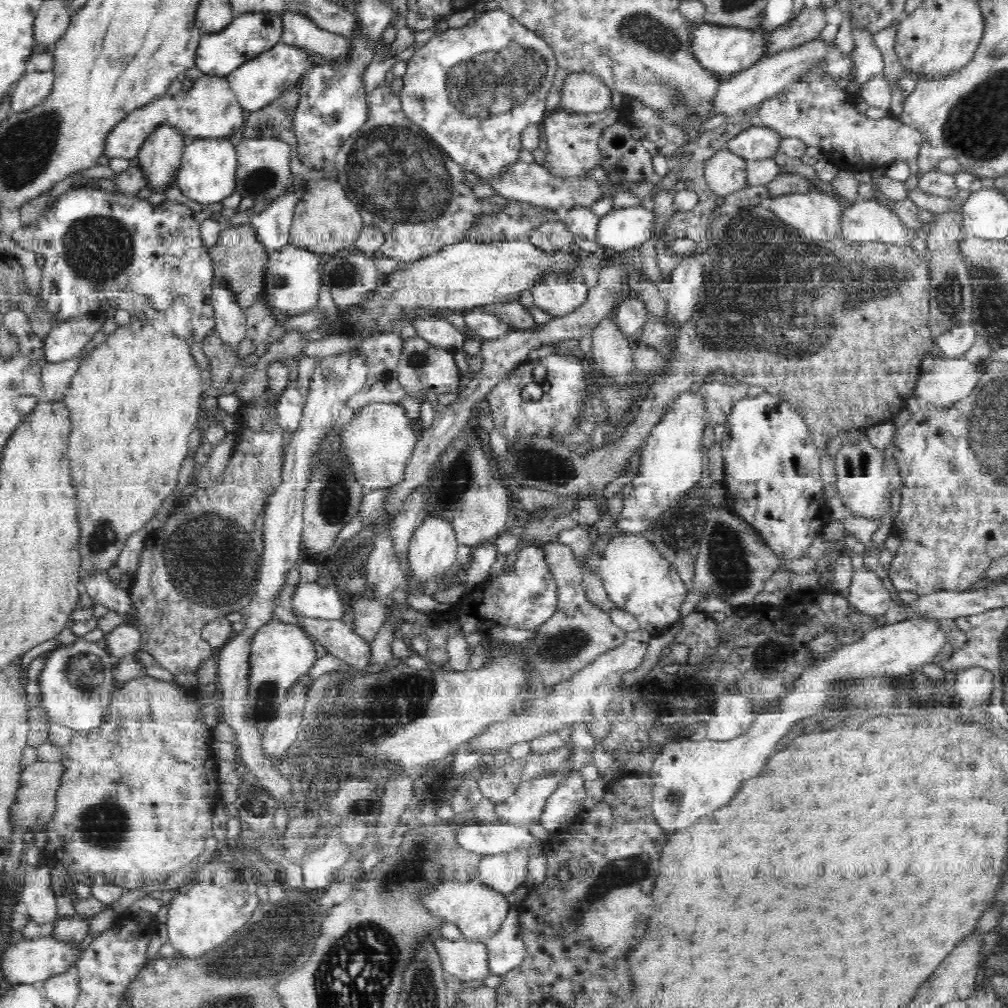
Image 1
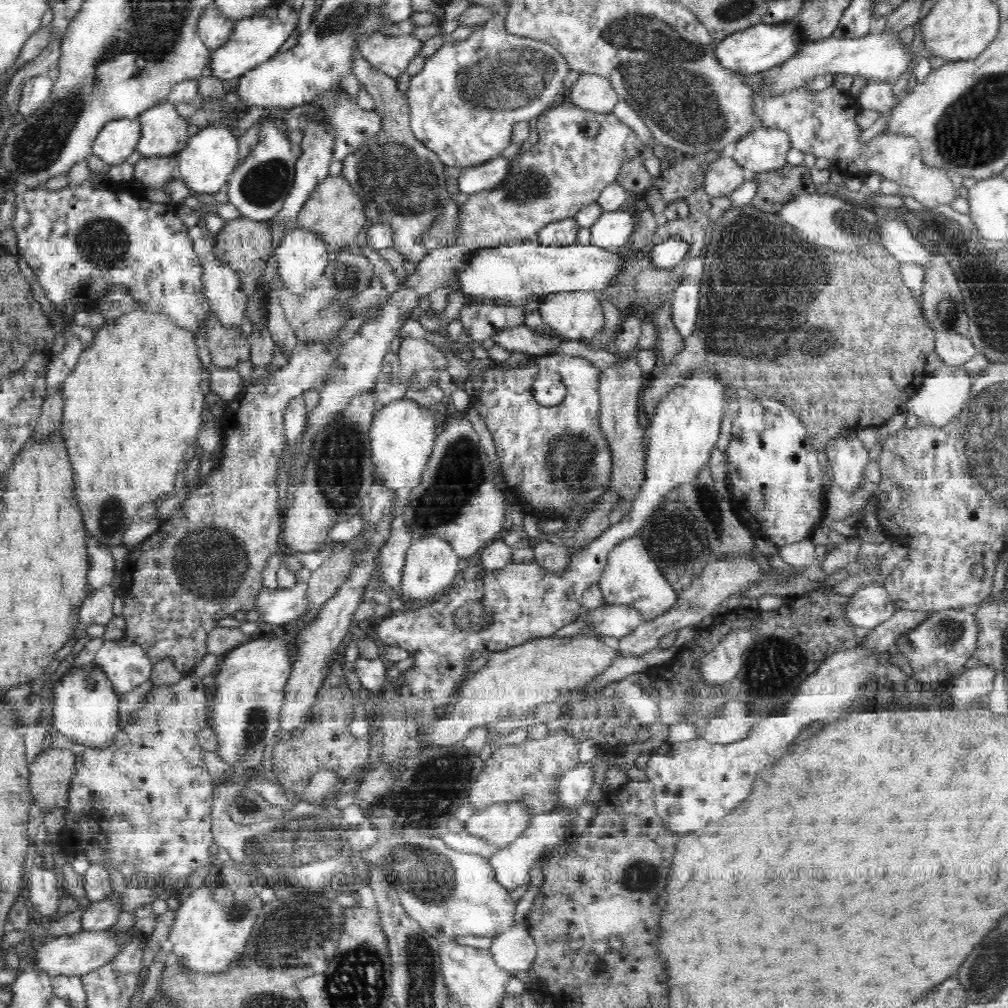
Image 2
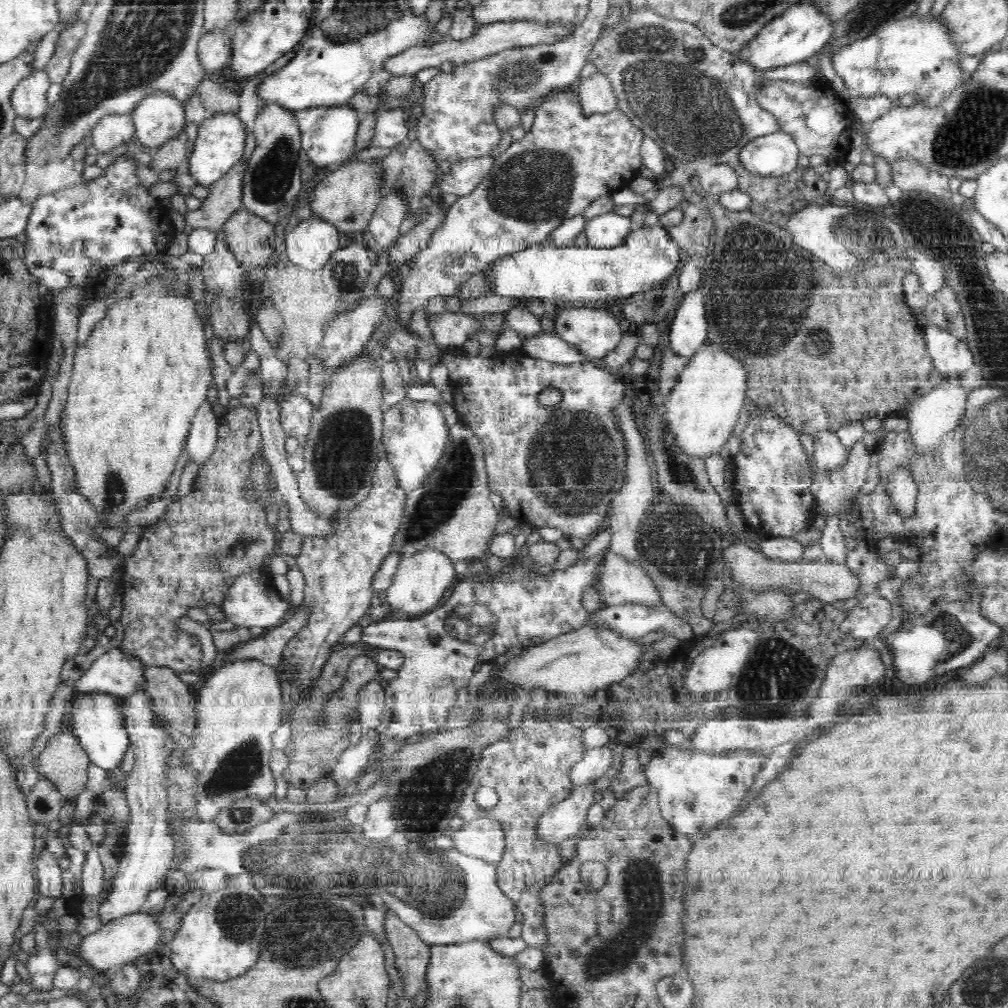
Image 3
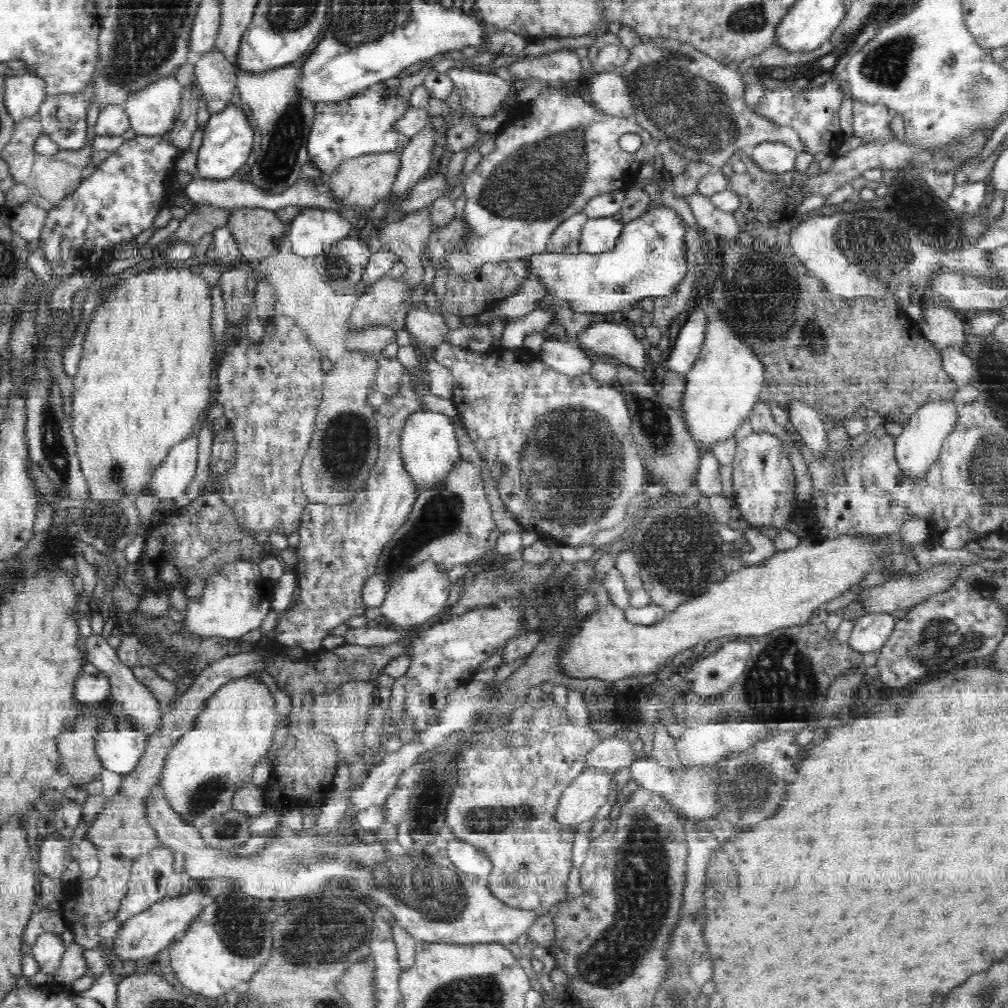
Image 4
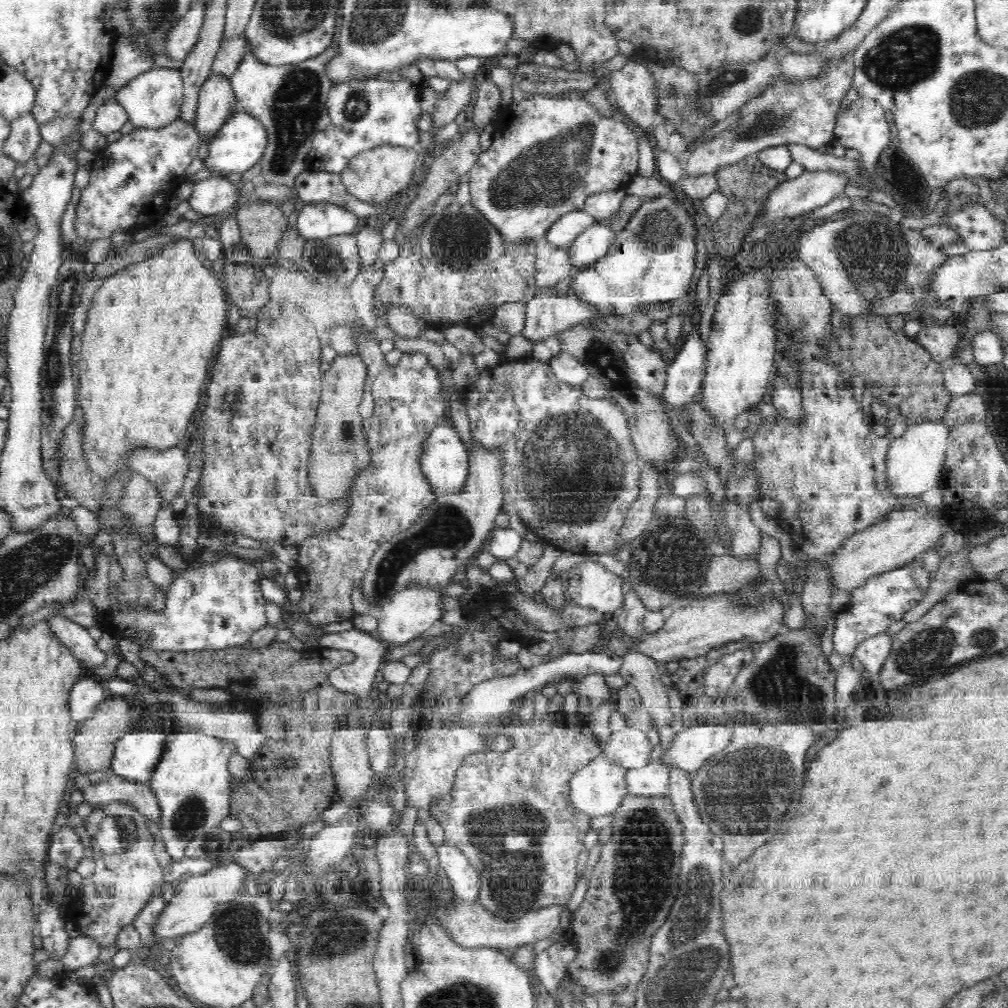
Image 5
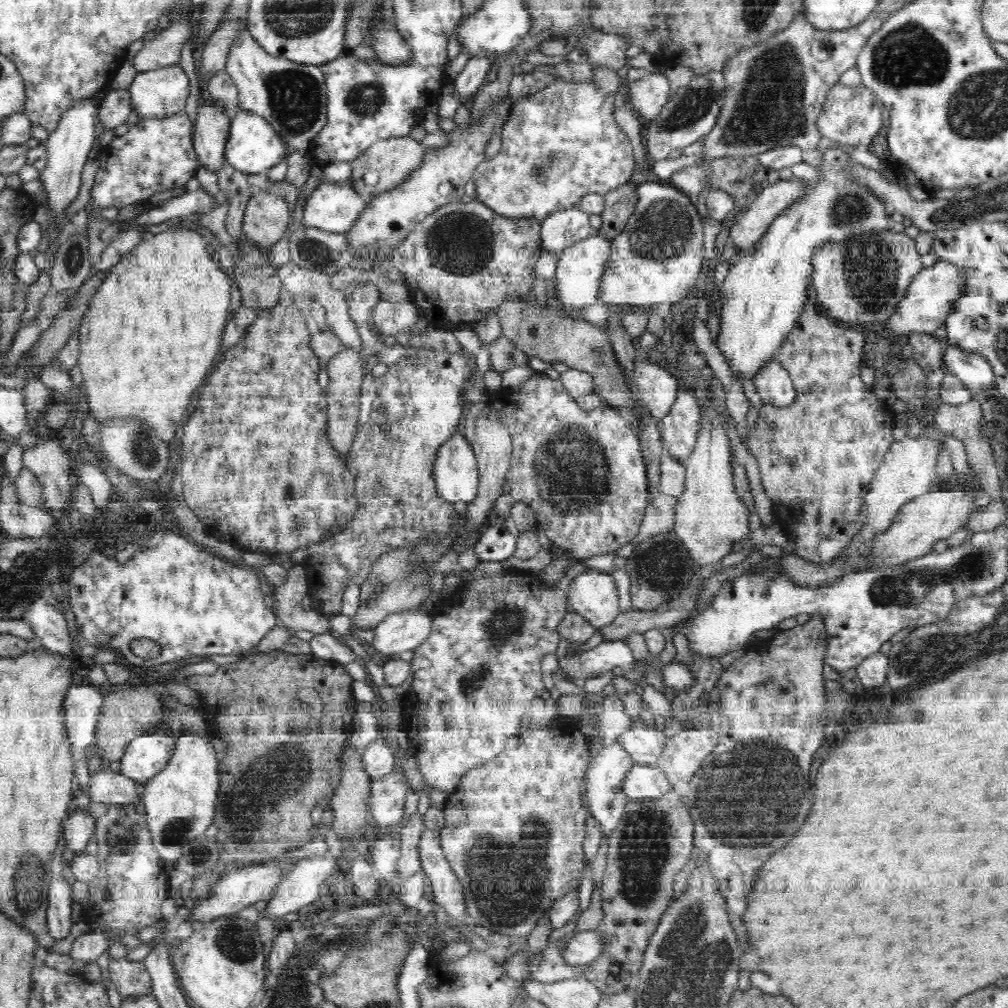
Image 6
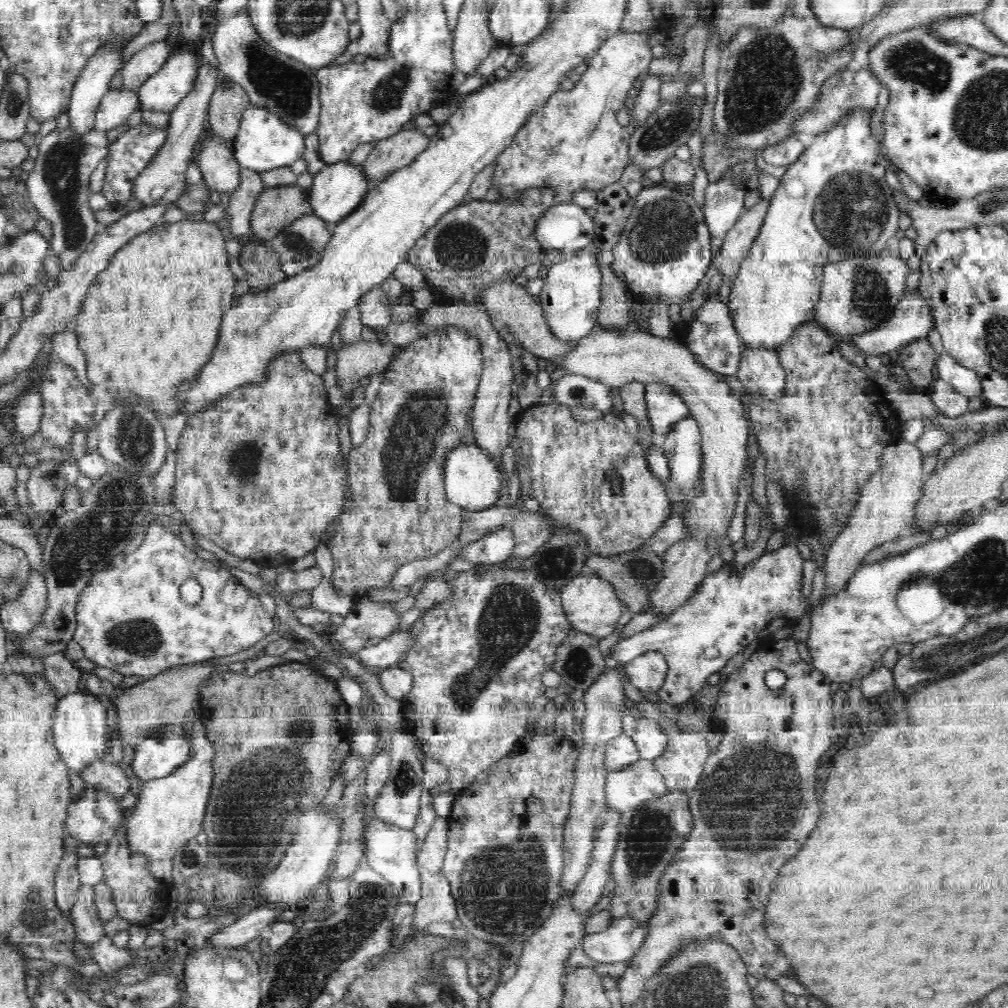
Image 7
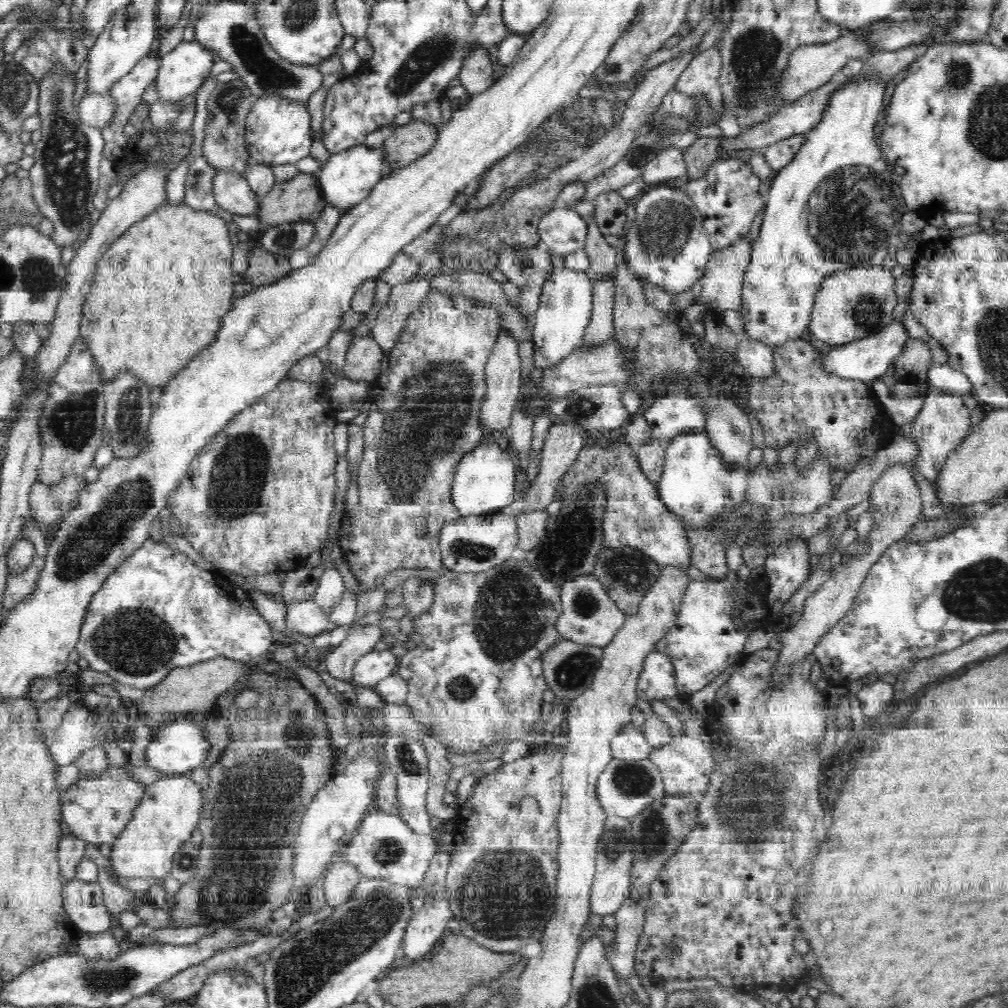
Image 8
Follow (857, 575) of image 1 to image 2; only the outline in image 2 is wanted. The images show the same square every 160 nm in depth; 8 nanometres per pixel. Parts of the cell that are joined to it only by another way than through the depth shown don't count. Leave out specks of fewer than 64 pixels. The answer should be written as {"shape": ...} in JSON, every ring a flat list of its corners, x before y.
{"shape":[[878,583,862,585,851,595,845,612,847,617,860,627,875,628,890,618,896,605,885,586]]}

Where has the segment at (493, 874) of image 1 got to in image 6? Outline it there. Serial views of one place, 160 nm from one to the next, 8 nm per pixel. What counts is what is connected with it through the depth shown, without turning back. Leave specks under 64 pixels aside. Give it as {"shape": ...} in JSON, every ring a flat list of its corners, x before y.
{"shape":[[618,741,602,747,599,753,591,758,586,776,583,781,583,791,585,791,586,810,590,812,601,824,604,838,609,839,613,830,617,828,617,823,624,815,624,810,628,804,628,798,623,793,622,783,627,772,634,766,634,761,630,754,624,750]]}

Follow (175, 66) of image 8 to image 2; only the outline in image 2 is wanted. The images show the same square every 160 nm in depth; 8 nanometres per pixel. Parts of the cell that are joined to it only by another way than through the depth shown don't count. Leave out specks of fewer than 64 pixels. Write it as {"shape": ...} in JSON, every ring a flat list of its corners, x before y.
{"shape":[[164,101,149,108,138,119,143,126,143,135,137,146,141,158,168,159,186,148,188,128,175,105]]}

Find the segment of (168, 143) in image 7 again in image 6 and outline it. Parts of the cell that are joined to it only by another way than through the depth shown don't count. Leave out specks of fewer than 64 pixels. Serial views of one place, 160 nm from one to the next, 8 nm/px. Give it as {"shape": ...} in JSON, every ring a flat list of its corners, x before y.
{"shape":[[227,21,221,24,212,36,203,44,200,59,196,68,200,71,200,80,208,82,213,74,225,68,225,64,231,50,231,44,238,39,238,34,245,28,244,21]]}

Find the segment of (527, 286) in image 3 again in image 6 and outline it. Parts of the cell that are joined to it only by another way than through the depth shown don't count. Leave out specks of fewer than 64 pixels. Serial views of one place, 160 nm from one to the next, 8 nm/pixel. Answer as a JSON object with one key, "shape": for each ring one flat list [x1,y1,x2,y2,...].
{"shape":[[652,178,637,185,637,195,635,211,628,224,611,241,611,253,597,284,597,298,608,305,620,306,624,311,630,311,632,308,649,310,654,304,664,302,684,302,694,291,704,258,702,220,693,197,672,184]]}

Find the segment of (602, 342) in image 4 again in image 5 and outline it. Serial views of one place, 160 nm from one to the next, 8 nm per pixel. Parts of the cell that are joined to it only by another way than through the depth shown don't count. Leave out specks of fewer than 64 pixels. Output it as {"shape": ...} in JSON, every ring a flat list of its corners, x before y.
{"shape":[[612,334,612,343,628,368,628,375,640,389,663,400,667,365,658,350,642,344,636,335]]}

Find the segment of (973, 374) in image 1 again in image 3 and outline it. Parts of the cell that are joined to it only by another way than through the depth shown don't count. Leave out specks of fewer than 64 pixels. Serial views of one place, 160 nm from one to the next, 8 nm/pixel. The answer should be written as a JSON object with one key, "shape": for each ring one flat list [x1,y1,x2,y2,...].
{"shape":[[958,376,941,377,937,384,929,392,912,402,907,410,909,419,909,433,914,439,916,448,934,448,942,442,942,438,958,426,965,415,965,409,969,398,968,390]]}

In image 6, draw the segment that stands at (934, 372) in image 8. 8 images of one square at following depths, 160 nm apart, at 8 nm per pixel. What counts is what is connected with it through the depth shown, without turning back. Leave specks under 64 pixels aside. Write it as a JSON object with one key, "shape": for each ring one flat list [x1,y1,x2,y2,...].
{"shape":[[950,345,946,349,943,367,948,370,947,374,960,379,973,397,982,390,992,388,994,383,994,371,990,364,982,359,982,355,964,353,958,347]]}

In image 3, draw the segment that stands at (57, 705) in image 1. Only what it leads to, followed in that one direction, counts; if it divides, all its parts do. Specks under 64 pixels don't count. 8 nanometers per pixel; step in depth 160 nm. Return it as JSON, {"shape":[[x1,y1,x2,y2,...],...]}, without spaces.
{"shape":[[75,689,68,708,68,728,70,735,74,735,80,747,87,752,89,761,103,769,119,766,130,744,123,719,122,701,107,692,84,692,82,689]]}

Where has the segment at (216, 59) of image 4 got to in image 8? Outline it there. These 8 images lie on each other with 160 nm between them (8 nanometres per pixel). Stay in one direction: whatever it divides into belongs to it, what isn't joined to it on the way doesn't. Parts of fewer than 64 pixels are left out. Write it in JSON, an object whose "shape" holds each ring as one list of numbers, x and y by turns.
{"shape":[[215,170,213,193,218,207,231,214,255,216,260,198,252,192,249,182,233,170]]}

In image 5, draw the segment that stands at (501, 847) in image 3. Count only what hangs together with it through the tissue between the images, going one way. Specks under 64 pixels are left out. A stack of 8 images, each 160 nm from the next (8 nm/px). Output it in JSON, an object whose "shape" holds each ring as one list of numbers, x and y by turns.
{"shape":[[448,843,436,847,438,862,450,881,451,894,455,904,461,901,478,899,480,890,480,874,475,866,470,865,467,856]]}

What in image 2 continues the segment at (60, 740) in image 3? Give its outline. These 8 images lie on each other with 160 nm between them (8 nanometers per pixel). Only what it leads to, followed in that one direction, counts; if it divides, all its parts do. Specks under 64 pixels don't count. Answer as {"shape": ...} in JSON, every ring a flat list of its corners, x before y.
{"shape":[[48,749,29,766,29,794,32,804,46,812,64,809,67,804,68,780,72,778,75,754]]}

